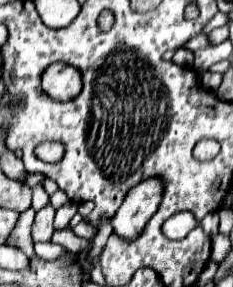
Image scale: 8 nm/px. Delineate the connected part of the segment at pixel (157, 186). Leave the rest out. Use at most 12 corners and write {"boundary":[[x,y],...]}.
{"boundary":[[163,179],[135,185],[113,217],[113,231],[135,239],[163,199]]}

